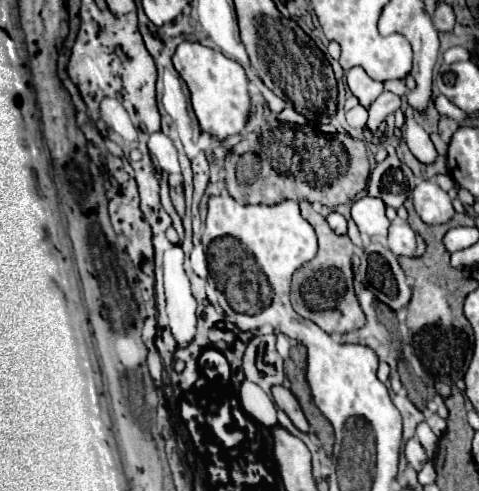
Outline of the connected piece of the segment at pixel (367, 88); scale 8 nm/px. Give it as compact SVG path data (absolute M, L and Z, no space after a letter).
M352 68L346 74L346 84L352 90L352 94L360 100L362 106L370 106L380 94L382 94L382 82L372 80L362 68Z

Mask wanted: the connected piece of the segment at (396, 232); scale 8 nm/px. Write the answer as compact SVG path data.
M404 220L392 222L390 234L388 234L388 248L396 256L412 256L414 254L416 240L414 240L414 230L410 228L408 222L404 222Z

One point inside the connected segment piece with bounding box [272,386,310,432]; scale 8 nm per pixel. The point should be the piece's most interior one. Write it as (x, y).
(284, 399)

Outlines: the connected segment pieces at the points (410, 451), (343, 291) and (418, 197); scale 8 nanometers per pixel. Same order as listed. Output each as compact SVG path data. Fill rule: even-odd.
M416 436L410 438L410 440L406 442L406 446L404 446L404 454L406 454L406 460L408 460L418 472L420 472L422 466L428 462L428 454L426 454L424 446L418 442Z
M300 202L300 210L302 210L302 216L308 220L308 224L316 230L318 254L310 262L302 264L292 278L290 300L294 310L302 318L308 318L314 324L318 324L328 334L332 332L344 334L344 332L362 328L366 324L366 314L354 294L354 272L352 272L354 244L346 234L336 236L330 230L326 218L316 214L308 202Z
M422 180L414 192L414 208L426 224L444 224L454 216L450 196L432 180Z

